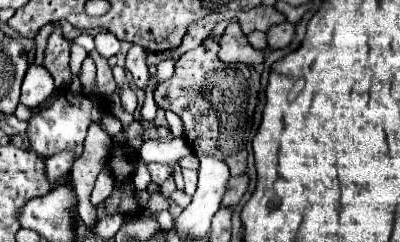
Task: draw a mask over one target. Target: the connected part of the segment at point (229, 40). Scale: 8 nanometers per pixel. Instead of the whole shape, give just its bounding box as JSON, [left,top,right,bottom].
[218,20,264,66]

